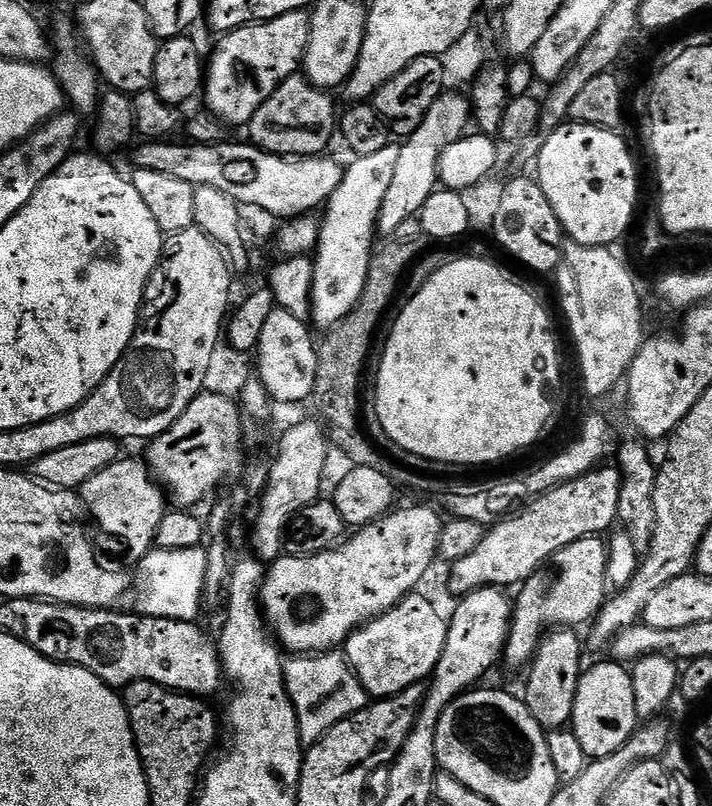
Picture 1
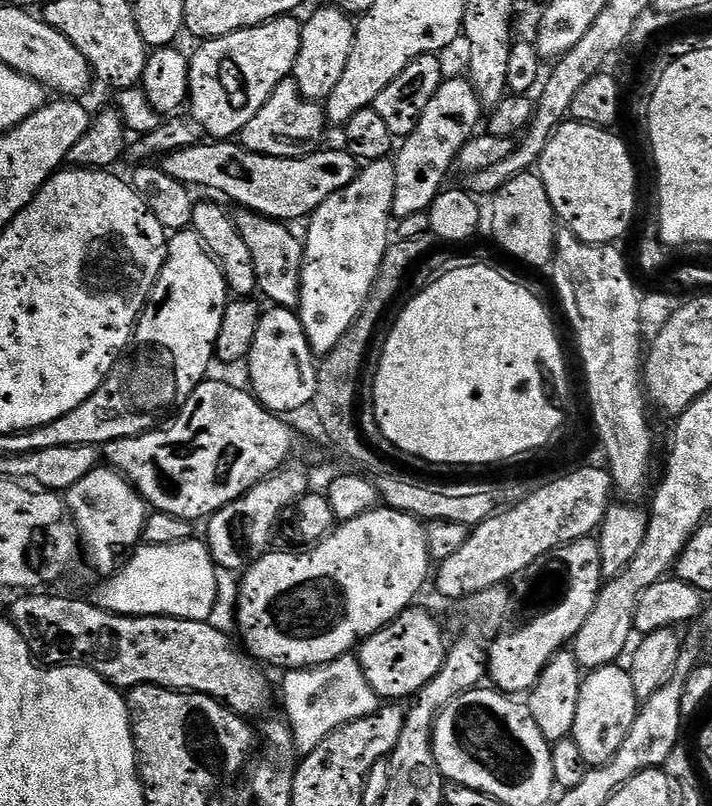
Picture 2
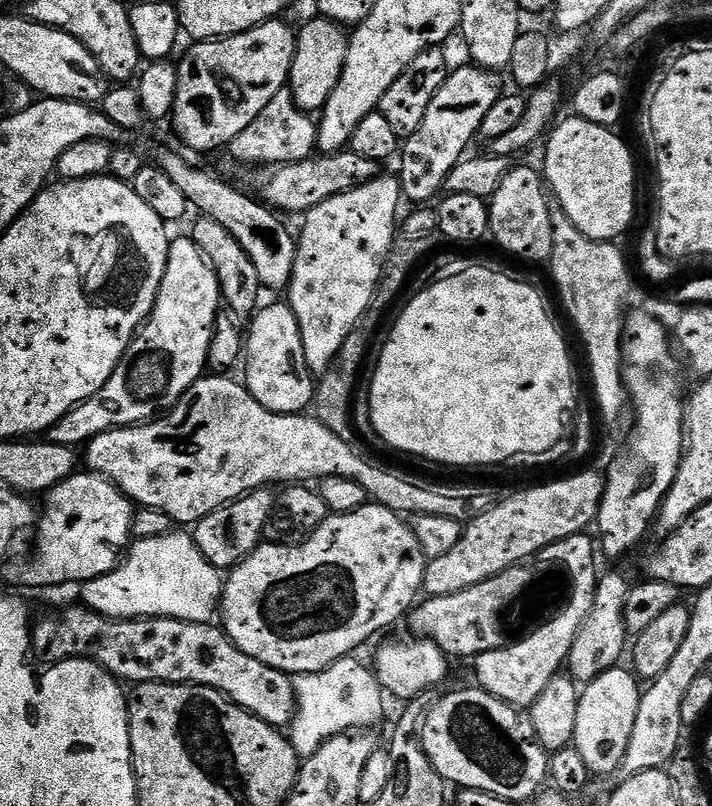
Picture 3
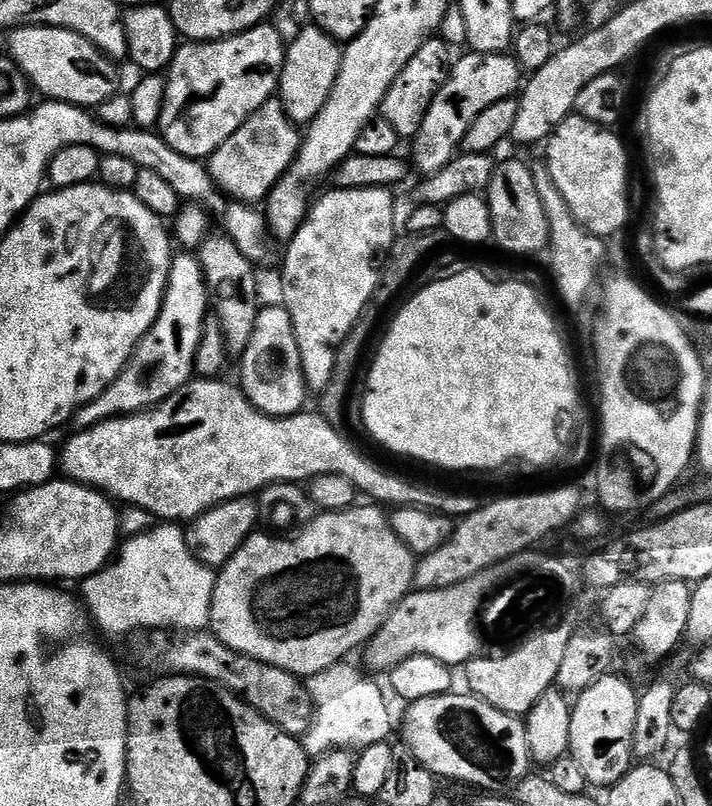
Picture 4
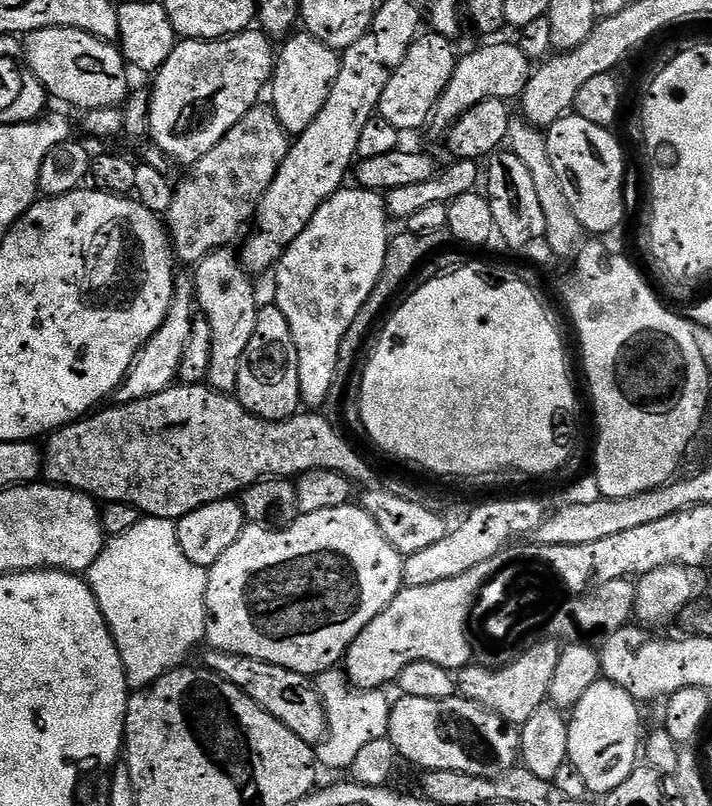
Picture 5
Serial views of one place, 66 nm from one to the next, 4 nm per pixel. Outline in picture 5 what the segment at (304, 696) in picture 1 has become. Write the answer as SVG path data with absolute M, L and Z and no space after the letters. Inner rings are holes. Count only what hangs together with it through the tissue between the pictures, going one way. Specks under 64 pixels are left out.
M339 667L327 668L315 677L316 689L326 710L328 734L322 743L315 745L316 763L321 769L333 768L340 772L351 769L354 758L362 751L362 746L375 742L377 738L388 735L388 723L392 713L392 704L380 690L360 691L348 681L348 673Z

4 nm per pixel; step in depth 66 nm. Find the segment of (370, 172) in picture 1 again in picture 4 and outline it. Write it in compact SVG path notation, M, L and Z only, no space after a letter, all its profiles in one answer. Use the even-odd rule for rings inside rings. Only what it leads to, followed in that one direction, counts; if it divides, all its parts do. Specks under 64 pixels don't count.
M336 188L331 191L320 201L317 199L311 205L313 208L309 210L308 217L299 221L291 240L287 241L284 269L280 272L280 288L284 291L282 307L290 314L290 322L294 322L294 338L298 338L298 354L302 354L302 374L312 394L324 392L326 386L330 386L338 350L370 302L380 281L384 259L388 257L392 242L398 235L396 204L389 189Z

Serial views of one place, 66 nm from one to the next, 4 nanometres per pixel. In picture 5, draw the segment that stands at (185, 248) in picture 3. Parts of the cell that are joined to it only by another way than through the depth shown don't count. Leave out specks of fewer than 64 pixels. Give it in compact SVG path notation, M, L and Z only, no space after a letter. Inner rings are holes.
M177 283L176 295L172 301L172 309L166 314L162 326L144 344L143 350L136 355L132 369L124 376L124 381L114 393L116 404L138 402L142 398L150 398L154 394L162 394L167 388L177 383L182 358L186 354L186 346L190 342L192 321L194 319L194 288L191 283Z

